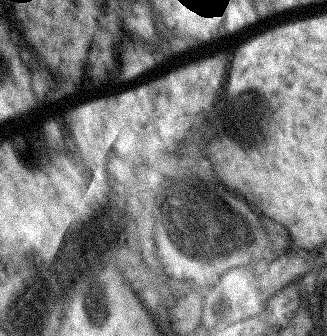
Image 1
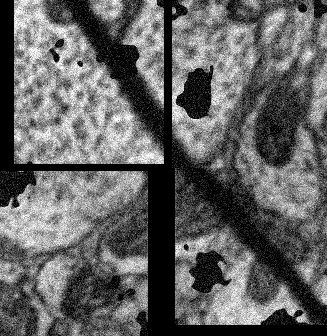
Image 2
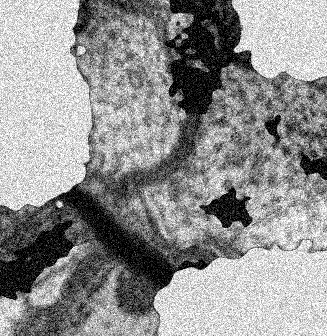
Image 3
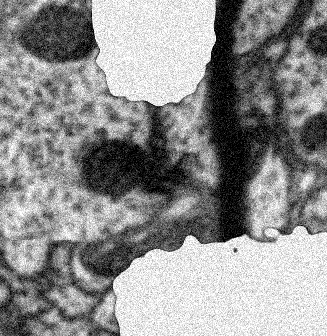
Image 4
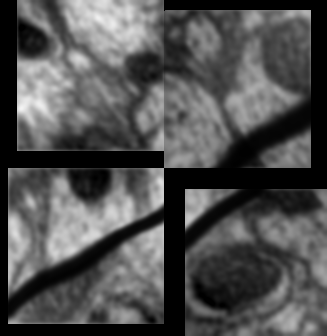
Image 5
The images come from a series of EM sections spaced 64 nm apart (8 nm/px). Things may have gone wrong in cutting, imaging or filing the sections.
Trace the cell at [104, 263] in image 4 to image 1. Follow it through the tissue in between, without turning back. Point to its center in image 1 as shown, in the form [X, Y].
[196, 230]

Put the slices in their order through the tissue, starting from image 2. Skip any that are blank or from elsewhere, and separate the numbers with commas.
2, 3, 1, 4, 5

